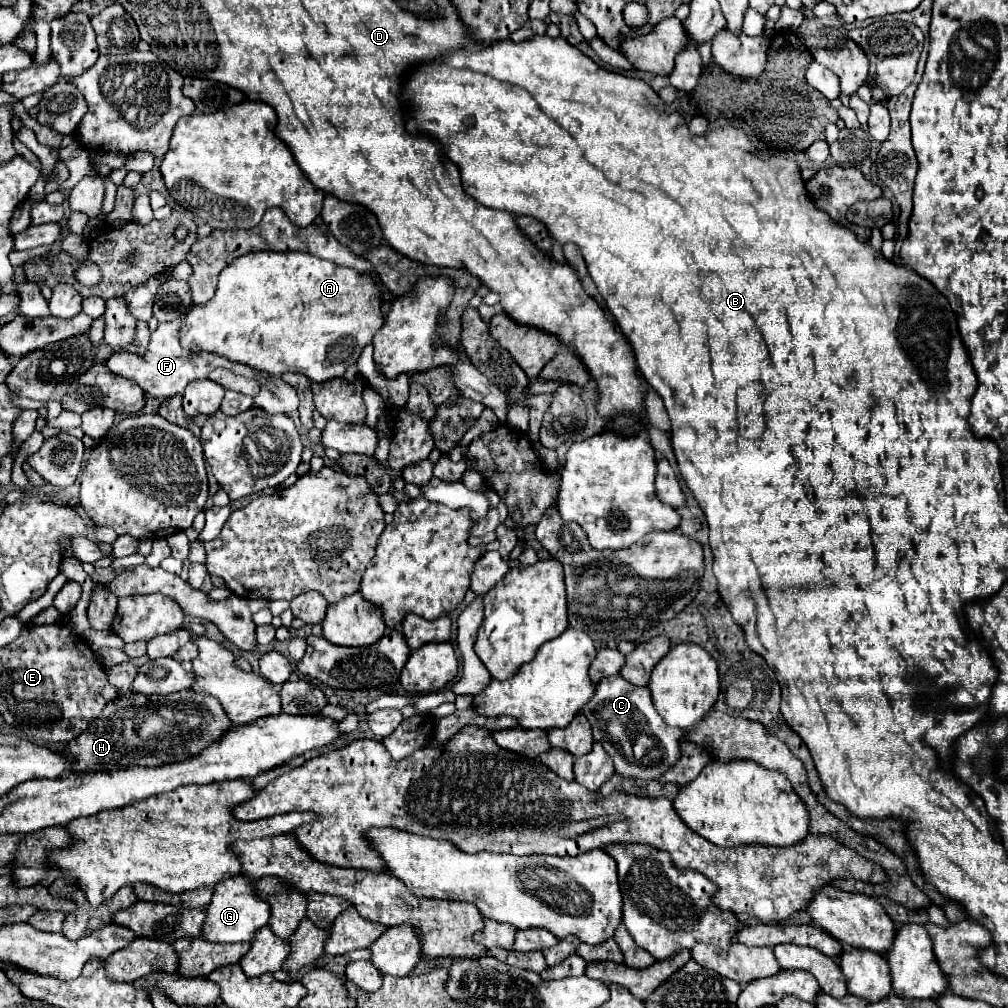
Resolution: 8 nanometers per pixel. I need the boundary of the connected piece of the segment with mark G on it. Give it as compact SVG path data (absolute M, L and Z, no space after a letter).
M241 874L231 876L213 888L213 900L205 908L205 914L201 938L207 942L249 942L249 938L269 922L269 906L265 906L261 898L253 898L253 882L245 882Z

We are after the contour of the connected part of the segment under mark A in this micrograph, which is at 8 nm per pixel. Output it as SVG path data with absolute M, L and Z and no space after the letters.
M253 252L253 254L241 256L241 258L233 260L229 266L225 266L225 270L219 274L217 292L209 302L193 304L185 312L185 322L181 324L181 346L189 352L211 352L211 354L217 354L217 356L225 356L233 362L241 362L241 364L245 364L253 370L265 372L267 376L281 376L283 372L299 372L299 374L307 376L313 382L325 382L329 378L341 378L345 374L347 366L357 362L361 350L371 342L373 330L377 330L377 326L381 326L381 298L379 298L379 288L377 288L375 280L369 274L359 274L357 270L331 264L327 260L311 256L307 252L289 252L289 254Z

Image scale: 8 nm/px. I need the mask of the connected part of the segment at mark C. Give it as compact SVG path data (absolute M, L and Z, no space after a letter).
M621 676L605 678L605 682L595 686L595 694L585 704L583 716L591 722L595 742L599 742L605 752L609 752L615 772L623 778L659 780L681 758L685 730L667 726L653 708L651 692L625 682Z

